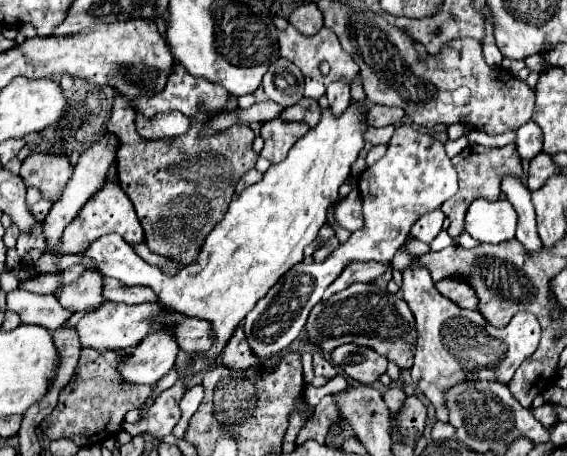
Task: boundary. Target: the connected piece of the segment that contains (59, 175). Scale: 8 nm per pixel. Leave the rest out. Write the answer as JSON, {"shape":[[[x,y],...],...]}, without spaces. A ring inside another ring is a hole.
{"shape":[[[31,154],[23,160],[19,174],[27,186],[41,186],[43,190],[43,186],[49,184],[49,196],[53,198],[61,188],[65,188],[71,176],[71,166],[63,154]]]}

